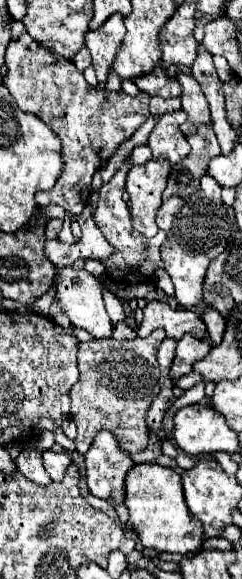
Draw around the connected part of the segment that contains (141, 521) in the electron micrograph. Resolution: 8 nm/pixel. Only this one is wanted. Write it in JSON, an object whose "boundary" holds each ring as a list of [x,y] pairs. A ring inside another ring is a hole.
{"boundary":[[[137,464],[127,474],[125,490],[125,506],[129,508],[129,518],[135,524],[137,536],[145,548],[173,554],[189,554],[203,548],[203,524],[191,516],[185,504],[181,476],[173,468],[159,464]]]}

